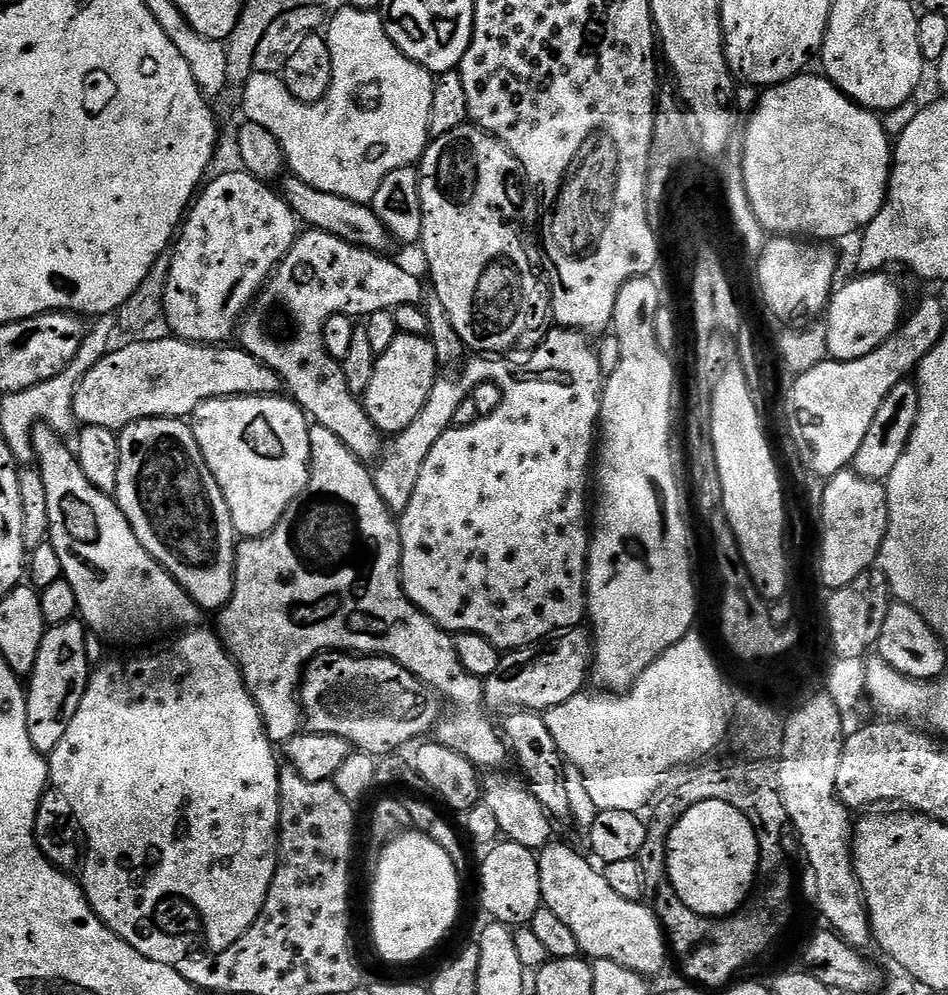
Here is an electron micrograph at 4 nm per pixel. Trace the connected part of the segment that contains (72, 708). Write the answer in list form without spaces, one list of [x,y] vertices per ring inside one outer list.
[[[76,618],[65,624],[51,625],[45,631],[33,670],[27,677],[30,742],[34,742],[41,754],[51,754],[58,742],[62,742],[62,734],[66,734],[66,726],[70,726],[70,718],[74,718],[82,702],[82,694],[90,675],[90,665],[86,660],[85,631],[85,625]]]

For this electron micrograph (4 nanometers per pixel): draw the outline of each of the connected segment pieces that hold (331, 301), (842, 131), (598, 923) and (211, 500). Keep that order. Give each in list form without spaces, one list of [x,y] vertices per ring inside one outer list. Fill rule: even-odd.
[[[301,231],[292,249],[284,255],[284,261],[272,271],[267,284],[257,292],[255,300],[248,305],[238,324],[239,347],[277,372],[286,392],[288,388],[287,395],[295,400],[305,416],[326,426],[326,430],[330,430],[330,434],[334,434],[334,438],[338,438],[346,450],[365,462],[375,461],[379,457],[382,451],[382,433],[368,416],[361,397],[355,396],[346,386],[343,363],[335,360],[326,350],[322,330],[326,326],[326,318],[334,314],[366,318],[375,312],[395,310],[403,304],[421,303],[425,285],[420,284],[414,273],[407,272],[402,265],[395,264],[388,258],[387,255],[371,252],[369,248],[351,244],[329,232]]]
[[[801,74],[784,84],[775,85],[759,97],[758,103],[747,117],[748,129],[744,132],[744,144],[742,143],[742,171],[744,173],[744,185],[746,194],[750,198],[750,206],[758,218],[758,222],[764,227],[765,233],[779,234],[793,238],[811,238],[816,242],[832,242],[828,240],[840,240],[851,232],[859,233],[874,219],[878,210],[882,210],[884,200],[888,197],[888,174],[892,170],[892,150],[890,136],[884,133],[880,125],[881,117],[877,113],[864,108],[861,104],[852,101],[845,92],[841,92],[827,76],[817,74],[808,76]]]
[[[549,842],[538,852],[538,878],[540,879],[540,898],[543,907],[549,908],[555,917],[570,926],[574,938],[578,938],[580,952],[593,961],[609,960],[618,962],[642,977],[653,978],[664,968],[664,959],[670,956],[666,943],[666,933],[656,918],[656,913],[647,903],[627,900],[610,890],[610,882],[599,871],[596,872],[568,844]]]
[[[156,416],[153,420],[136,420],[132,424],[127,424],[119,433],[120,437],[120,461],[118,462],[118,486],[114,493],[114,499],[119,504],[122,514],[130,522],[138,542],[147,552],[157,560],[163,568],[168,569],[168,573],[183,586],[184,591],[188,593],[191,600],[196,601],[197,608],[207,610],[219,610],[228,603],[234,590],[234,570],[236,569],[236,545],[238,537],[234,530],[234,522],[230,518],[230,510],[226,506],[226,498],[222,498],[222,490],[210,474],[210,466],[206,466],[206,458],[202,458],[202,450],[198,450],[198,442],[192,433],[191,423],[185,422],[180,418],[169,418],[166,416]]]

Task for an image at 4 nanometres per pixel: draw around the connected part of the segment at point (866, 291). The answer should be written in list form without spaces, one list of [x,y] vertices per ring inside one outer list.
[[[883,271],[857,275],[857,280],[848,280],[844,285],[841,283],[829,296],[822,331],[831,359],[862,358],[881,346],[900,327],[905,315],[904,296],[899,286],[884,275]]]

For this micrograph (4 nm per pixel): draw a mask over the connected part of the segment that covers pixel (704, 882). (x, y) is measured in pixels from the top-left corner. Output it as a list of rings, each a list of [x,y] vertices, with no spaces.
[[[704,800],[689,804],[679,813],[668,836],[667,883],[682,898],[682,902],[698,917],[731,917],[741,911],[740,903],[748,896],[752,883],[758,877],[759,844],[756,828],[747,815],[734,806],[720,800]]]

